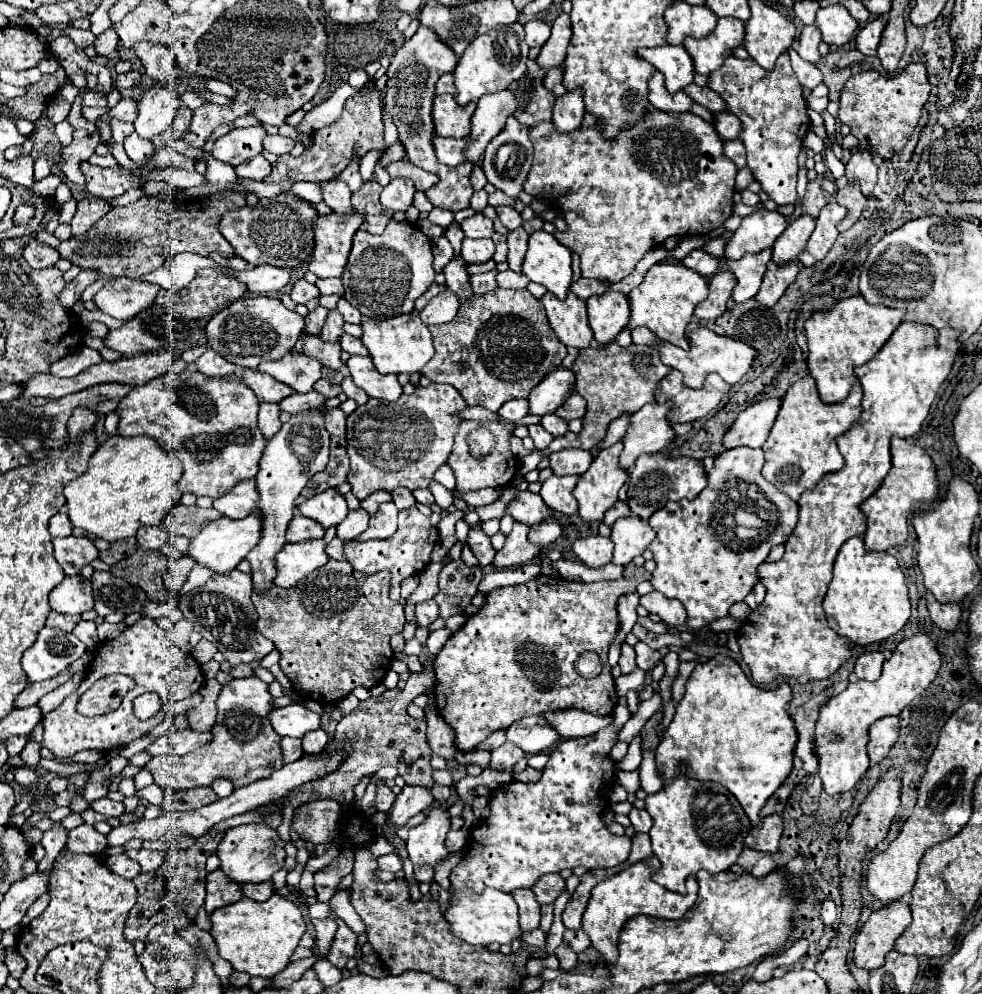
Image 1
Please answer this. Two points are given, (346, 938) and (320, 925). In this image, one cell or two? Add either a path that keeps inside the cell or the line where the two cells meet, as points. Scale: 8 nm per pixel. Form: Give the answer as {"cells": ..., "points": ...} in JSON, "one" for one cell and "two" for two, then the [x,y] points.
{"cells":"two","points":[[326,957],[329,955],[331,944],[333,943],[333,938],[335,937],[338,928],[337,922],[335,922],[335,920],[332,919]]}

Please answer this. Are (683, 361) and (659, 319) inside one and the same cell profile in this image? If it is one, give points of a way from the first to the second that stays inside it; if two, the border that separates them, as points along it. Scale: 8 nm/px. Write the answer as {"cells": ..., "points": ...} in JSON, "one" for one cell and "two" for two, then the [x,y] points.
{"cells":"two","points":[[630,329],[646,326],[658,335],[660,339],[686,351],[690,349],[688,335]]}

